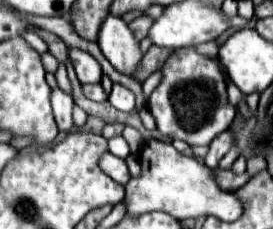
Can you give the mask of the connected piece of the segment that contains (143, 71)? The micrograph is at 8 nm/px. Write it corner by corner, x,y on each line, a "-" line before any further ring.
150,47
148,49
148,53
142,57
142,61
140,61
140,65
136,67
136,71
134,71
134,79
138,81
138,83
144,83
154,71
160,71
162,69
162,65
164,65
164,61
168,59
168,55
170,55
172,51
170,49
160,49
160,47

